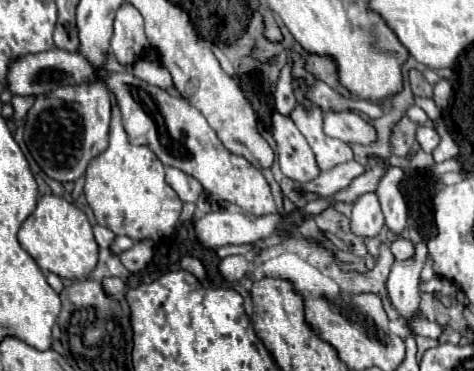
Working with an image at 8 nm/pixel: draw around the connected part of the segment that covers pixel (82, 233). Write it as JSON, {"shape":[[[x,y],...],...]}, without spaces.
{"shape":[[[53,194],[39,198],[35,212],[19,230],[19,244],[33,256],[43,272],[53,272],[61,278],[83,280],[97,266],[99,246],[93,238],[93,230],[85,212]]]}

